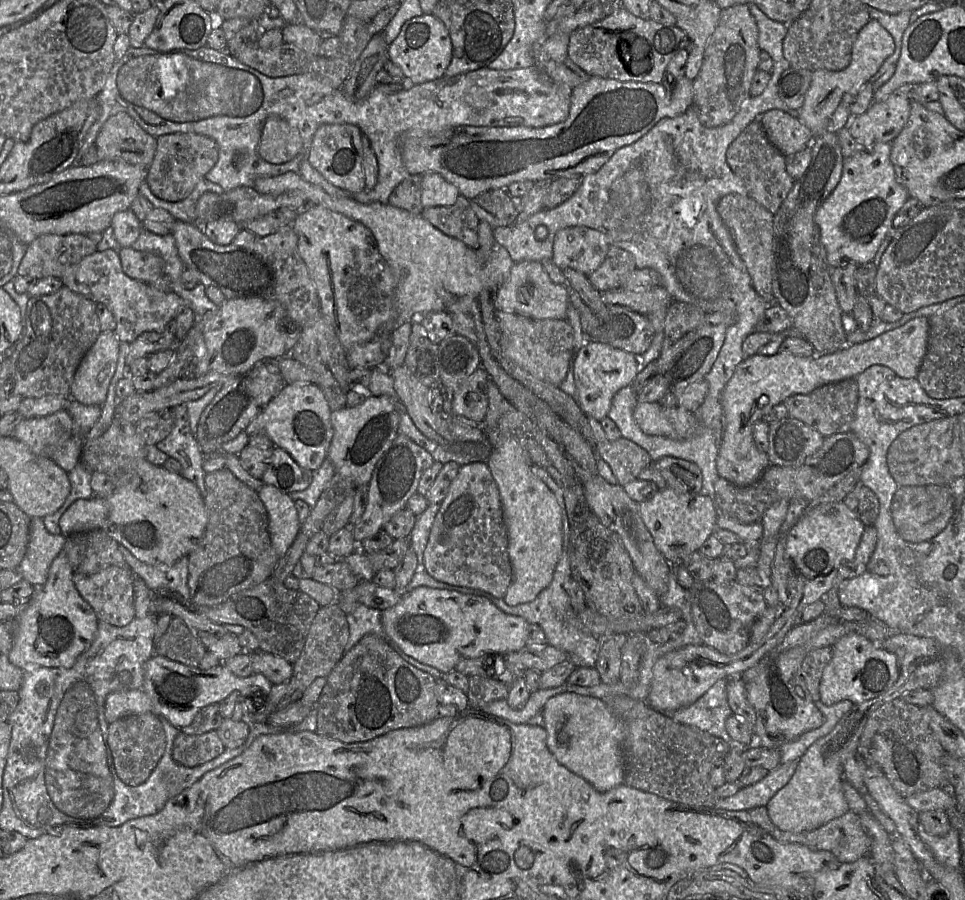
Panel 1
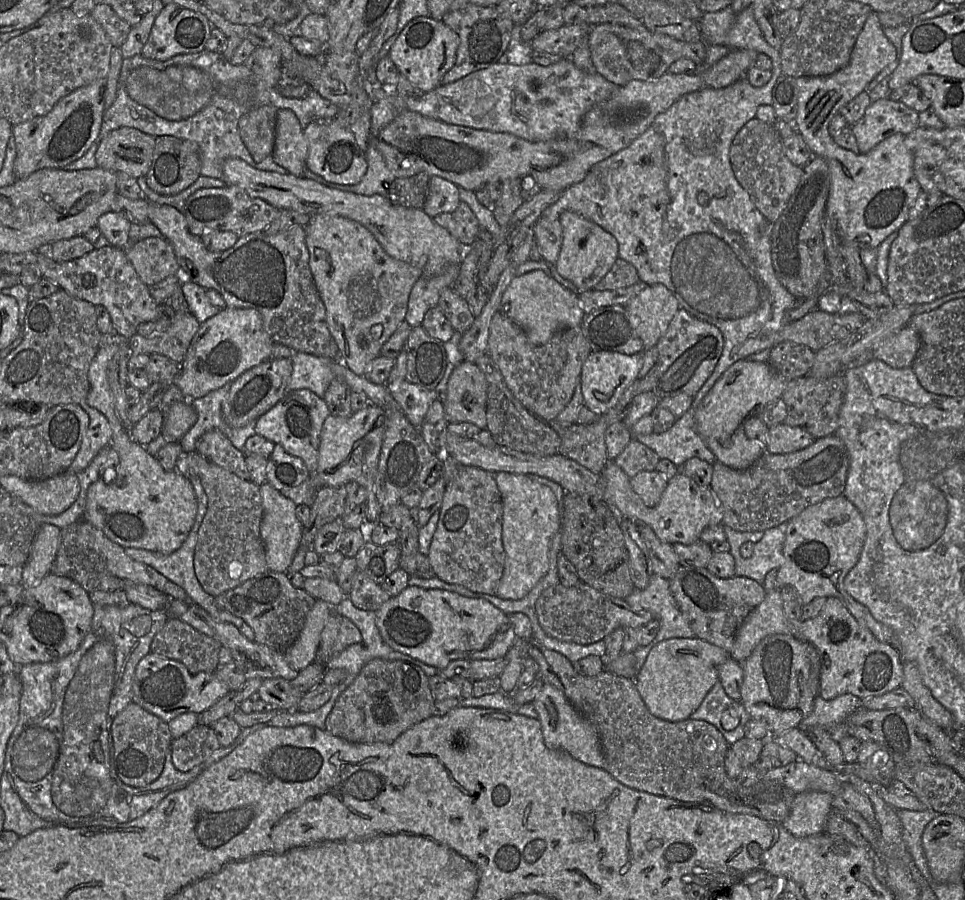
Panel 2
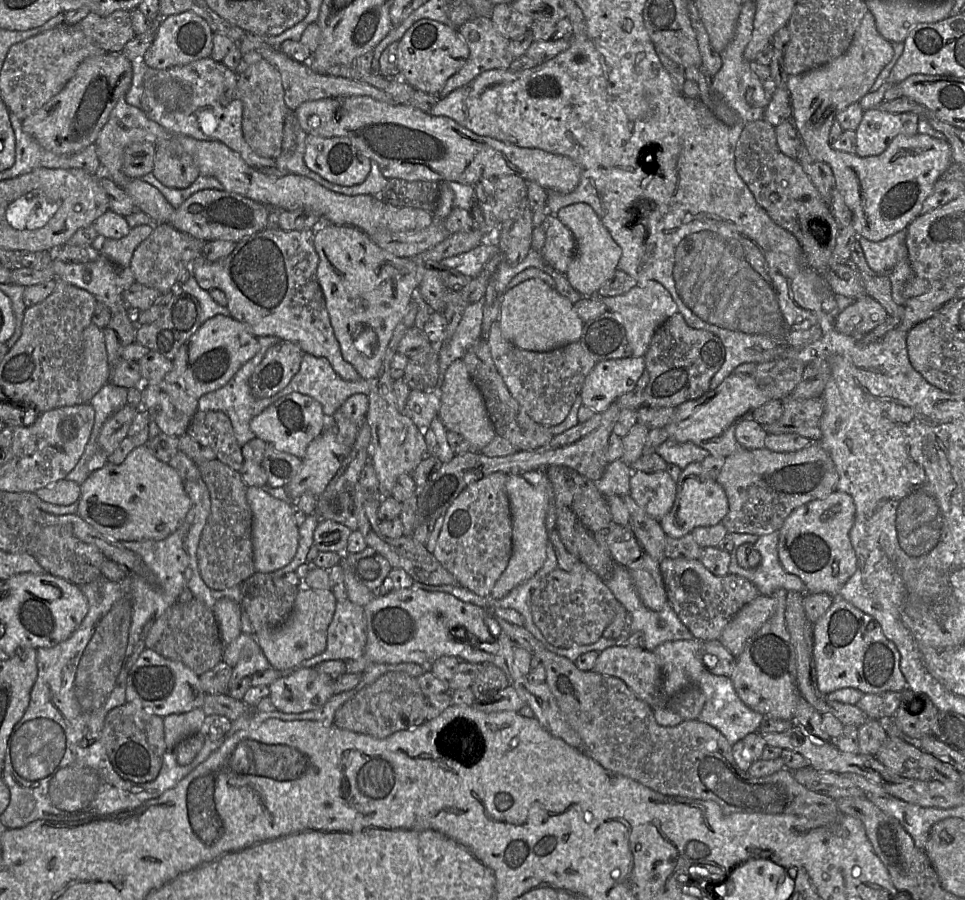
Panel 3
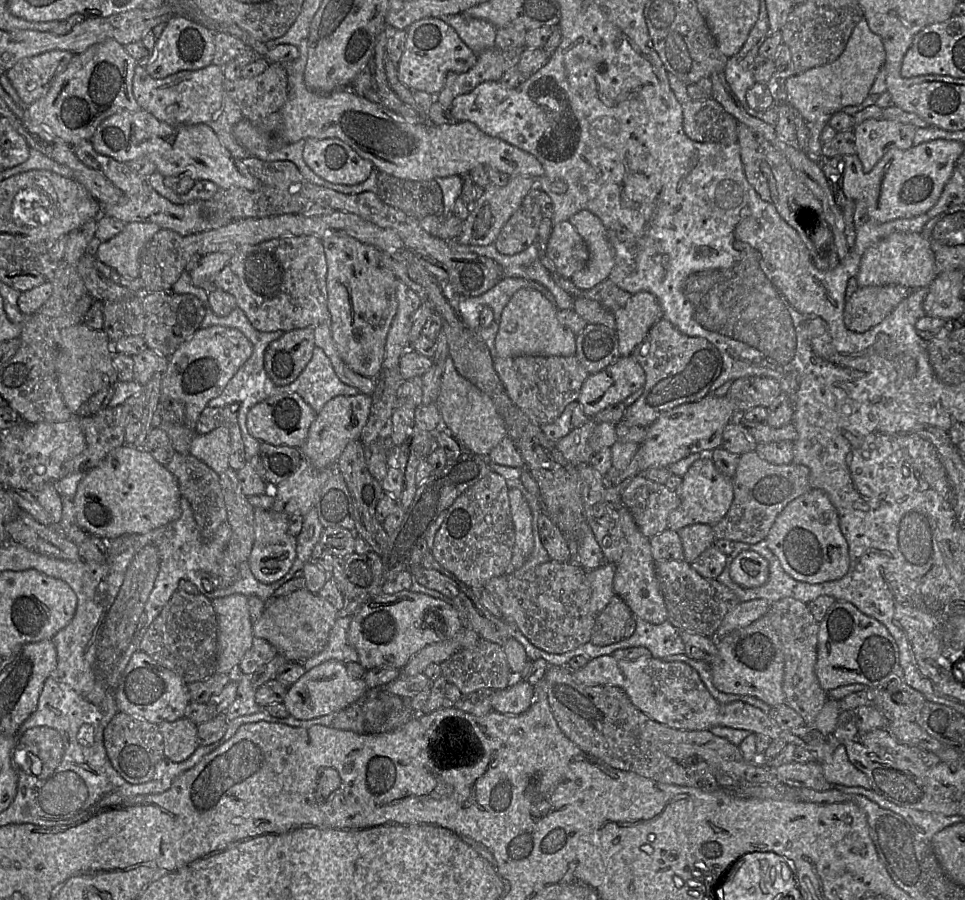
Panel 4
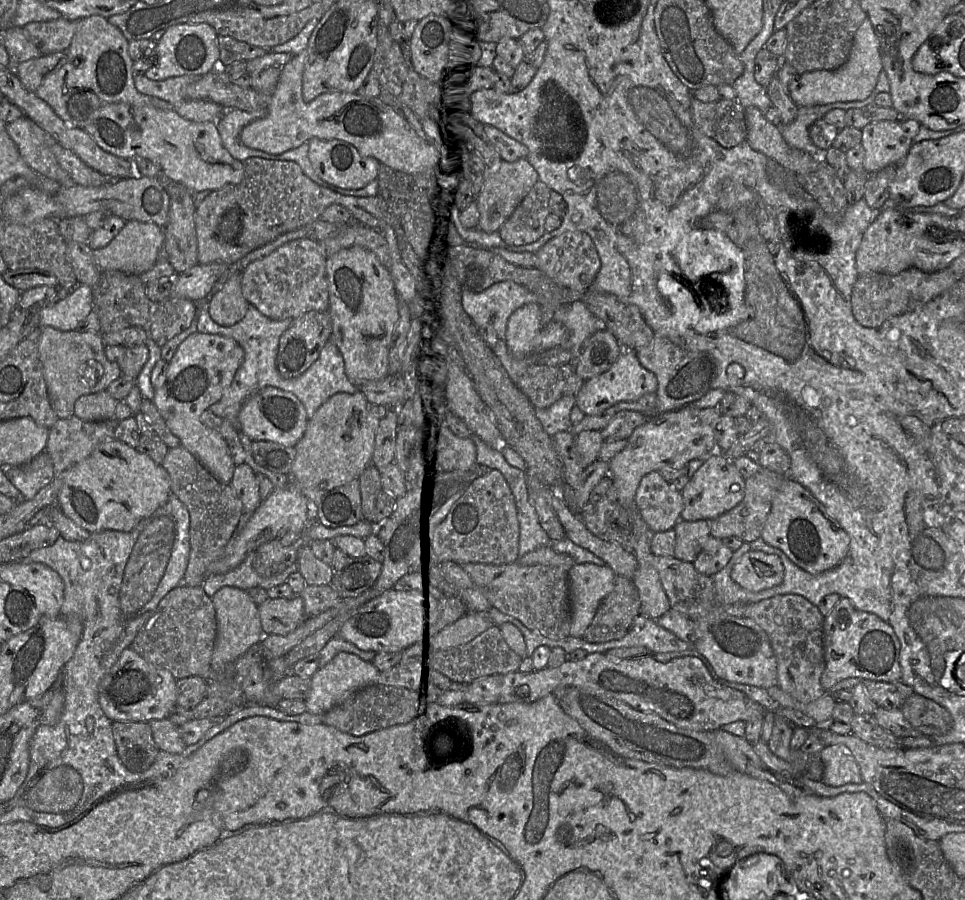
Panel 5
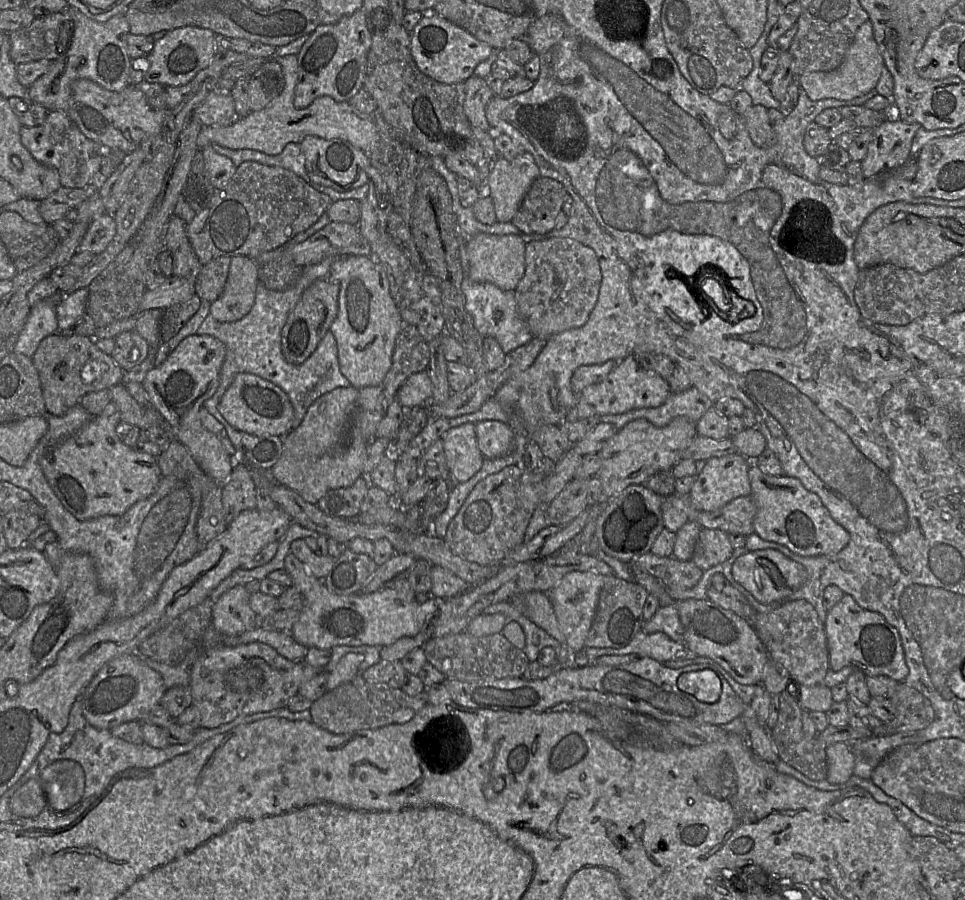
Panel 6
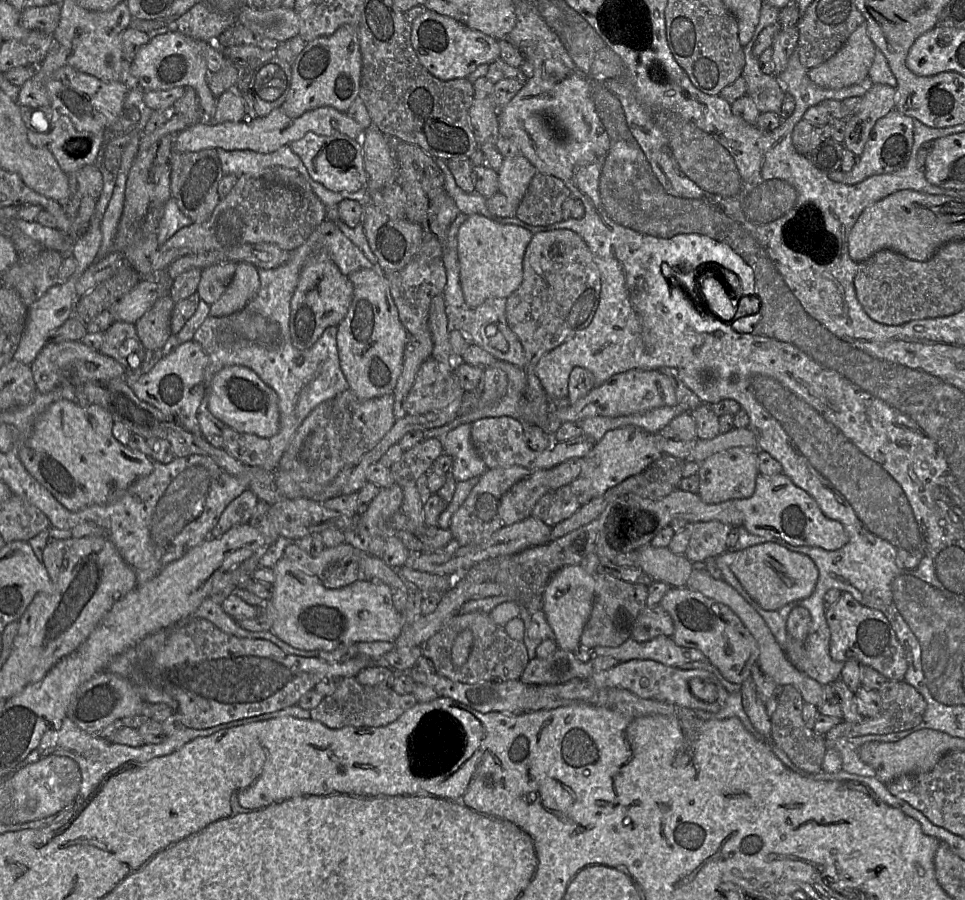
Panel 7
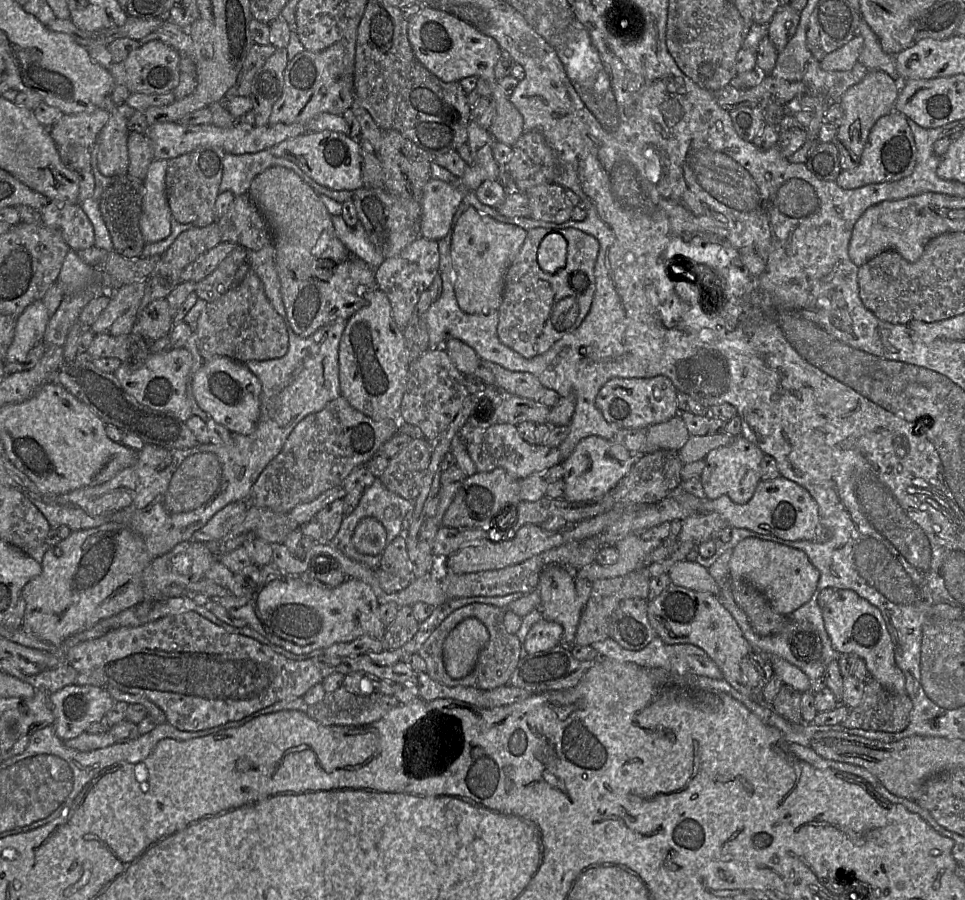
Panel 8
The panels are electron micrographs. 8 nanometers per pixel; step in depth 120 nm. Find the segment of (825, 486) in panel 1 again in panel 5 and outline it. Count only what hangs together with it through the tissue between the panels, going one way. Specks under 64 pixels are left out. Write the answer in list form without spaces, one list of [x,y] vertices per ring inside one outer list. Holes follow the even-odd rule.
[[[761,468],[756,474],[747,478],[745,495],[741,502],[724,514],[709,520],[710,535],[718,539],[737,537],[748,543],[760,538],[772,506],[773,496],[786,477],[788,476]]]

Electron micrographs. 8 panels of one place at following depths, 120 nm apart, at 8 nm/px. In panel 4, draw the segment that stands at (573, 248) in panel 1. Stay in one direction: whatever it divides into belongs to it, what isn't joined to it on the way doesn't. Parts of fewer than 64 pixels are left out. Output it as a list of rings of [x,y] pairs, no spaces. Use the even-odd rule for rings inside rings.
[[[581,210],[569,222],[589,249],[587,264],[571,277],[575,286],[588,290],[606,280],[614,266],[615,256],[602,221],[591,211]]]

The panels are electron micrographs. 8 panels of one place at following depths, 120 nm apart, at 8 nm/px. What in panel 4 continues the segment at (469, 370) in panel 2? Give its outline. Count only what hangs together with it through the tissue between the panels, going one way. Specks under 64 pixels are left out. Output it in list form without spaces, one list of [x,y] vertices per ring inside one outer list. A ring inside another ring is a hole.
[[[451,357],[446,360],[437,406],[454,438],[472,453],[488,456],[506,437],[506,425],[491,398],[464,378],[456,369]]]

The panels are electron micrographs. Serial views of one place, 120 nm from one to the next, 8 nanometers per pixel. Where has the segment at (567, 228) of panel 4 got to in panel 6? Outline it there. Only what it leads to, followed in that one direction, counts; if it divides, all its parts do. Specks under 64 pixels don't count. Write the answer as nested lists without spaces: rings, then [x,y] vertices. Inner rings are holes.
[[[562,237],[530,241],[525,250],[525,273],[515,290],[518,312],[527,322],[534,338],[548,341],[553,335],[582,327],[587,322],[597,303],[600,285],[600,264],[589,246]]]

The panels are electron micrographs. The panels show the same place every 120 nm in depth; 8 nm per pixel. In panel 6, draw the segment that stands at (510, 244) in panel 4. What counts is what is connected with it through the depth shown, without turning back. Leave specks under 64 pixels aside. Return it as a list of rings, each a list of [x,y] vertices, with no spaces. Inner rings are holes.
[[[539,176],[525,194],[511,220],[523,234],[542,234],[555,228],[555,219],[562,210],[568,192],[552,178]]]

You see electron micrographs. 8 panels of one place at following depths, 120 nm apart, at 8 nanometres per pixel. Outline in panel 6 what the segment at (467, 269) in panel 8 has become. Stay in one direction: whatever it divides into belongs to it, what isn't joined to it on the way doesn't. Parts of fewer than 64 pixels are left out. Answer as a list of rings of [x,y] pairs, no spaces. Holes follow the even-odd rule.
[[[478,233],[465,243],[469,260],[469,277],[474,282],[492,283],[502,290],[516,290],[525,273],[526,244],[520,235]]]

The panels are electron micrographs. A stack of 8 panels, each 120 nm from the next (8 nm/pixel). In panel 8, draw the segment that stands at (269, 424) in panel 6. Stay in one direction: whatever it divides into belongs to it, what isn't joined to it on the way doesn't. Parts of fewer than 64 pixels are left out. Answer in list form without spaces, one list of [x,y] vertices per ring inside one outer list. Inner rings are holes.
[[[228,357],[206,359],[192,380],[193,395],[202,410],[232,433],[251,434],[260,415],[261,382],[245,365]]]

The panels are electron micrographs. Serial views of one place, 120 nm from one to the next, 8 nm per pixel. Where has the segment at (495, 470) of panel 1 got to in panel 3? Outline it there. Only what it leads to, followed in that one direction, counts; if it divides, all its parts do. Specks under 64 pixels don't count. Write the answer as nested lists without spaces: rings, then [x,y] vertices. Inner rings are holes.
[[[508,474],[506,490],[512,516],[512,553],[508,565],[495,583],[491,597],[504,598],[511,590],[530,579],[543,565],[549,541],[545,520],[548,510],[546,494],[526,481],[521,474]]]

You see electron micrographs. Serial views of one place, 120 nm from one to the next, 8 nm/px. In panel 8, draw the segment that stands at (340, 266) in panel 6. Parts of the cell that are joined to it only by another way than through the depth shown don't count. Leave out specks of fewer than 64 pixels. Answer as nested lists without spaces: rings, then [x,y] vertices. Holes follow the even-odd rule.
[[[378,287],[366,294],[366,304],[347,319],[339,343],[341,395],[374,420],[398,418],[407,383],[409,355],[403,330],[392,315],[387,295]]]

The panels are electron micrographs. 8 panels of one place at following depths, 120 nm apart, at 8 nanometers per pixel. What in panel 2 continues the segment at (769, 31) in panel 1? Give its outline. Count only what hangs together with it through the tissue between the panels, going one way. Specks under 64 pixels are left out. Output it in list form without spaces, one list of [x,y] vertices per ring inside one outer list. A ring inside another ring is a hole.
[[[731,6],[714,12],[704,12],[698,22],[701,38],[707,45],[723,44],[733,49],[750,49],[765,53],[772,60],[772,76],[769,81],[776,81],[782,74],[780,50],[773,48],[764,39],[762,31],[755,19],[752,7],[749,6],[736,14]]]

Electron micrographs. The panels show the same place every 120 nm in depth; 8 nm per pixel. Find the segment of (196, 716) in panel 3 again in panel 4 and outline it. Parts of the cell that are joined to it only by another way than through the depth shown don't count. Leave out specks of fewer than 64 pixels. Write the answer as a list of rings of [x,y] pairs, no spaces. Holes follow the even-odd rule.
[[[188,718],[162,721],[157,725],[163,736],[164,756],[173,762],[185,761],[199,746],[197,725]]]

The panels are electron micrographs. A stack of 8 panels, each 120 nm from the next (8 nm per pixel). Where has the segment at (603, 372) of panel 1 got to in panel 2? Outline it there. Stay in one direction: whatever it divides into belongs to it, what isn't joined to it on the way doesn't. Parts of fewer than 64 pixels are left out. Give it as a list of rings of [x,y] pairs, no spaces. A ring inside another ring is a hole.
[[[611,351],[591,352],[584,361],[580,373],[583,406],[598,415],[607,413],[616,405],[625,390],[638,379],[642,365],[642,353],[626,355]]]

